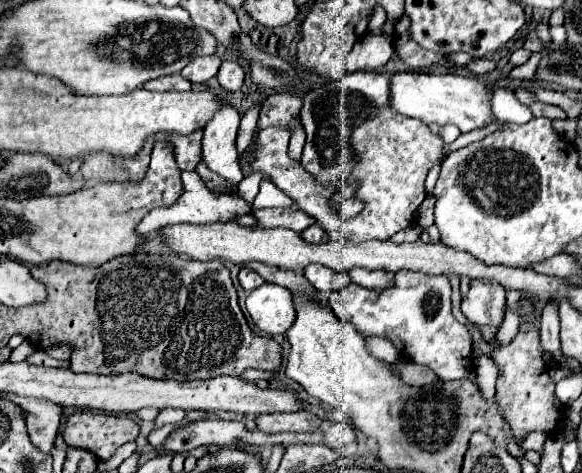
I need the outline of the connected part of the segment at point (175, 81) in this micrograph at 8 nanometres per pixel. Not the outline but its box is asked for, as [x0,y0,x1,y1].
[144,74,190,92]

